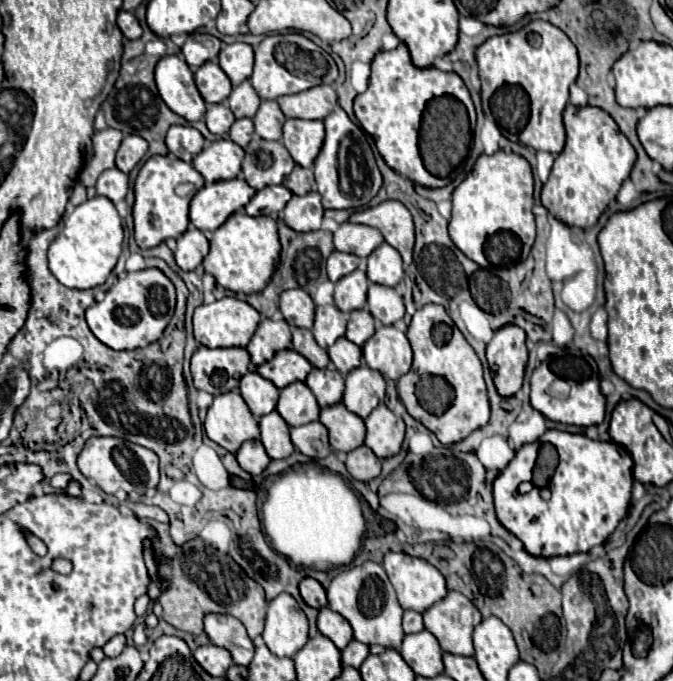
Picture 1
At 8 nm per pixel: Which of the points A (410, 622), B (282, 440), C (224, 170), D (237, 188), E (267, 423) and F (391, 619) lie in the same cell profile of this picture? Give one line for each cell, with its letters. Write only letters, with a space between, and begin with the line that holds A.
A
B E
C
D
F

